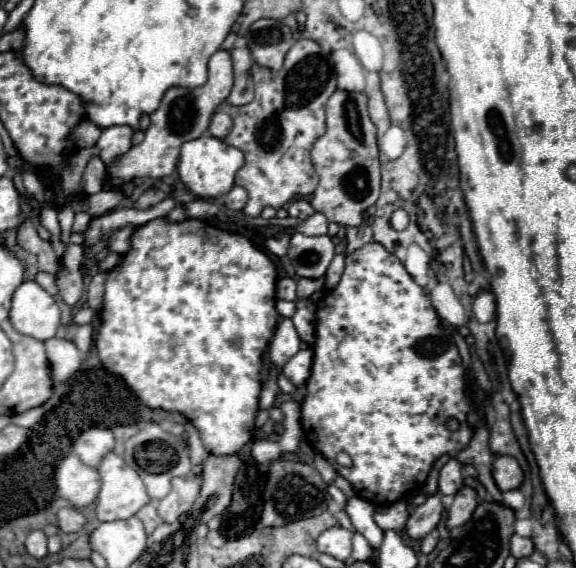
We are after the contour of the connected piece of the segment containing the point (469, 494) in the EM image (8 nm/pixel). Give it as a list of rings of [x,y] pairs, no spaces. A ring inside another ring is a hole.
[[[462,488],[456,496],[454,496],[454,502],[448,510],[448,518],[446,518],[446,528],[452,530],[456,526],[462,526],[470,520],[474,508],[478,504],[478,498],[476,498],[476,492],[472,488]]]

